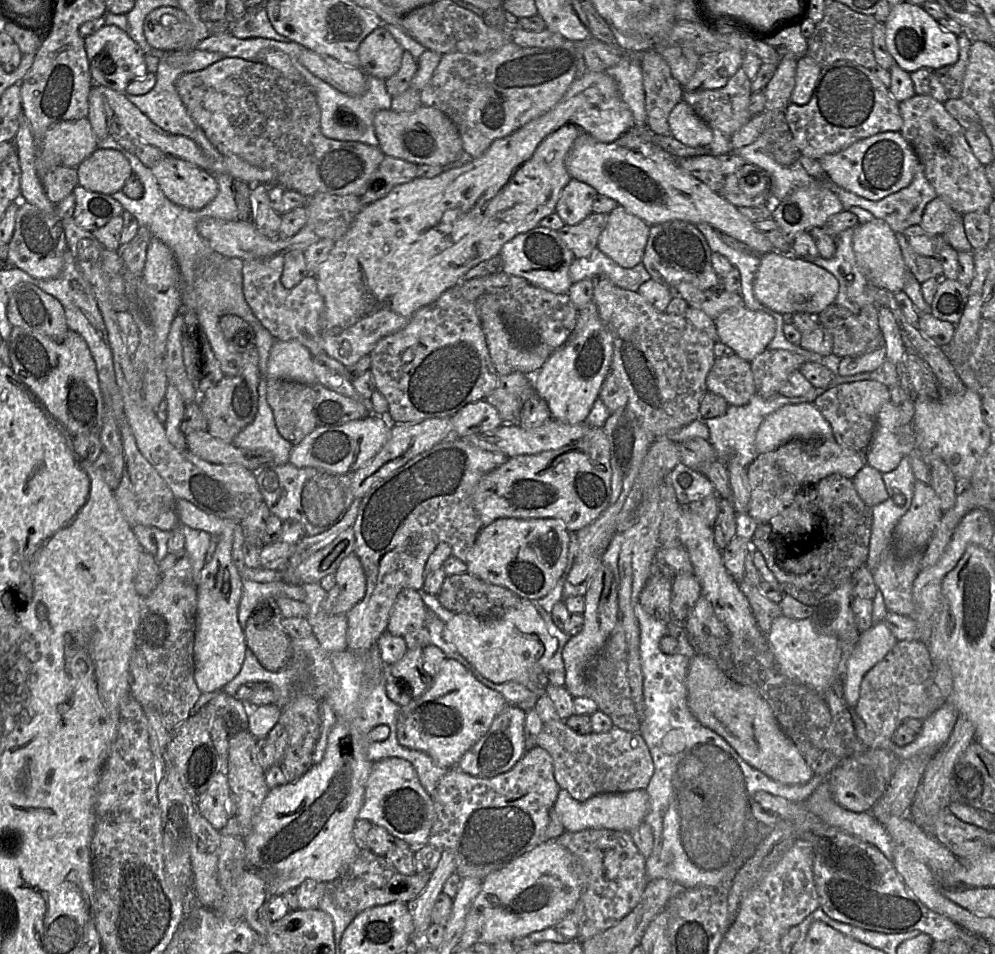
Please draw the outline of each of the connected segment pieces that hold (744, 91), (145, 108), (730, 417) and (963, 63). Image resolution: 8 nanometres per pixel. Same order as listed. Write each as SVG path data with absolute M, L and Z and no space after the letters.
M739 68L722 88L694 92L684 91L683 100L713 132L713 141L709 144L711 156L716 157L732 152L732 136L753 117L749 113L751 93L751 80L748 79L742 68Z
M156 52L160 54L160 61L156 73L155 86L143 95L127 95L128 100L136 106L149 120L165 132L181 135L194 140L208 155L216 154L214 146L207 139L204 131L197 126L187 113L175 87L175 82L184 73L182 69L171 65L167 59L167 52Z
M862 372L851 376L835 375L833 380L826 387L812 387L811 391L809 391L806 395L799 397L786 397L779 394L777 396L764 399L763 397L755 394L747 404L743 406L729 405L724 415L703 420L710 433L708 441L713 446L718 460L722 461L724 464L726 464L730 458L734 458L743 467L748 467L758 455L755 448L756 433L761 423L768 415L786 405L807 402L813 403L815 399L823 394L826 390L839 384L867 380L869 378L871 378L870 372Z
M964 30L958 35L959 58L953 65L932 70L946 89L949 99L961 97L963 89L963 77L968 64L971 42Z

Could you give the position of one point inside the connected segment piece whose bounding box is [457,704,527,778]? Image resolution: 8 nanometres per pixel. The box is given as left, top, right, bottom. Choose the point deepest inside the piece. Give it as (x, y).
(503, 745)

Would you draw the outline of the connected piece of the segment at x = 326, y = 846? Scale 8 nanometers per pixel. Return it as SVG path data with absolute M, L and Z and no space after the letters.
M337 720L329 731L322 760L313 764L299 780L269 789L254 819L252 831L244 839L245 862L240 876L240 893L244 907L242 919L260 936L265 935L271 926L267 908L274 898L282 897L308 879L332 882L362 852L353 839L353 828L364 801L367 779L375 763L368 759L367 749L371 742L385 740L389 731L388 726L378 725L364 734L350 723Z

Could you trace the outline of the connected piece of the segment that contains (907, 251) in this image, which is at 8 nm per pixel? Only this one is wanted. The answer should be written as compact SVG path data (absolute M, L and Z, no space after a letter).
M903 232L895 233L900 246L903 260L907 268L914 274L919 283L924 283L930 278L943 278L943 266L936 257L917 254L908 243Z

